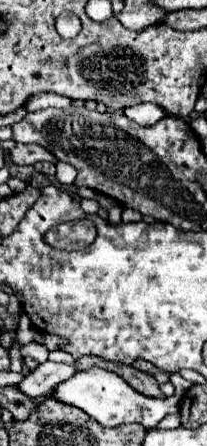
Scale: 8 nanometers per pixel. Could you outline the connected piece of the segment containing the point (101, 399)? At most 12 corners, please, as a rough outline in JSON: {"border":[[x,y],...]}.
{"border":[[92,367],[52,391],[106,427],[154,429],[180,397],[146,397]]}

